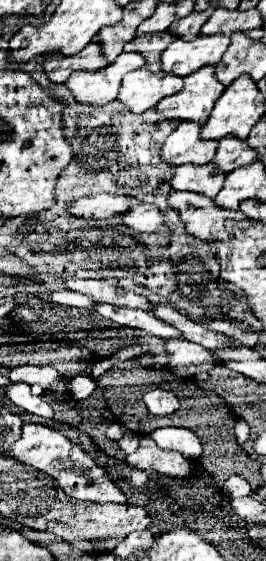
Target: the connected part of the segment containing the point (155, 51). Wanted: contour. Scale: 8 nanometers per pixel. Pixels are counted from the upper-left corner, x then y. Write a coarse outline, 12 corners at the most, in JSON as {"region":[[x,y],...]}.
{"region":[[171,32],[137,36],[125,52],[139,50],[153,72],[161,70],[161,54],[175,40]]}

